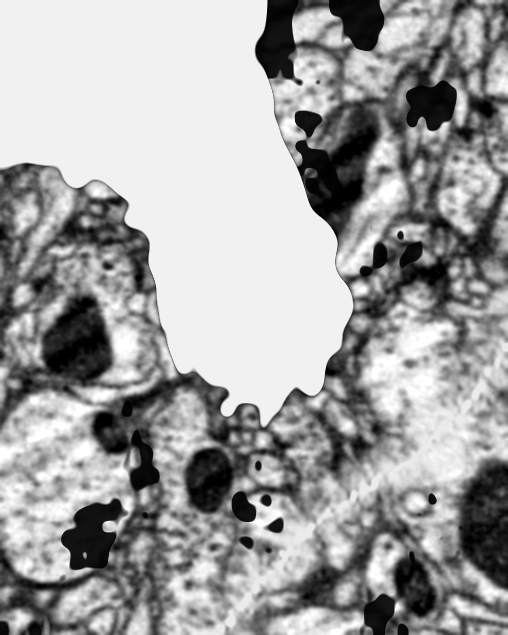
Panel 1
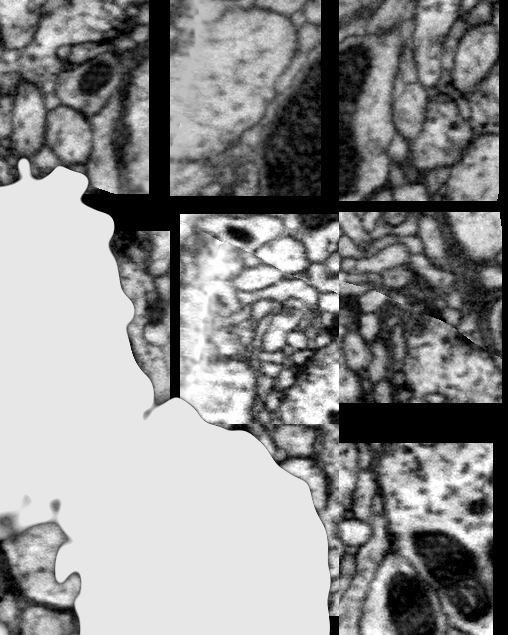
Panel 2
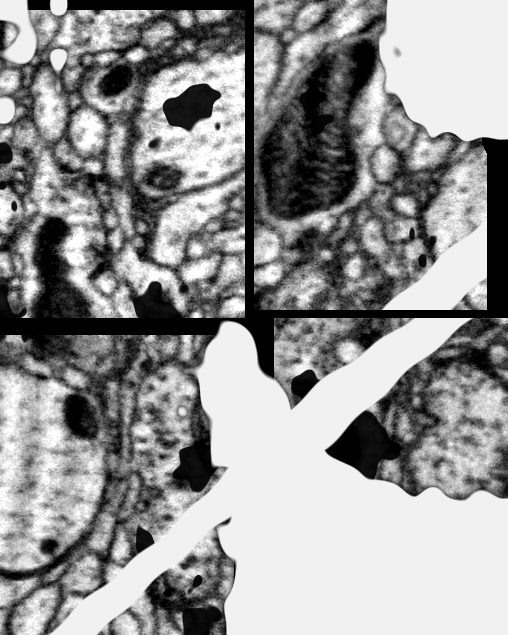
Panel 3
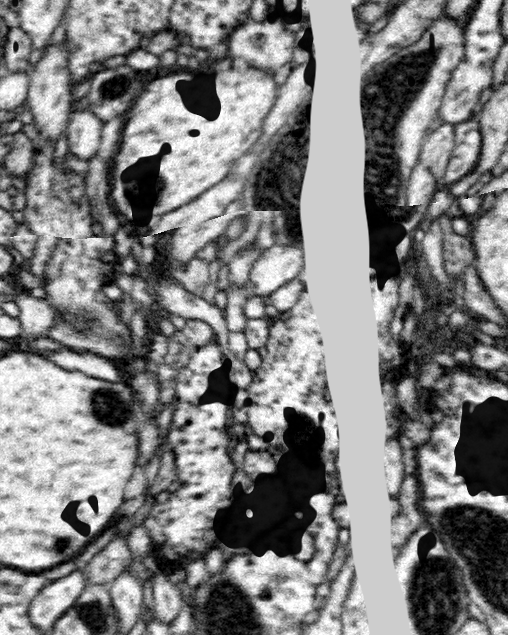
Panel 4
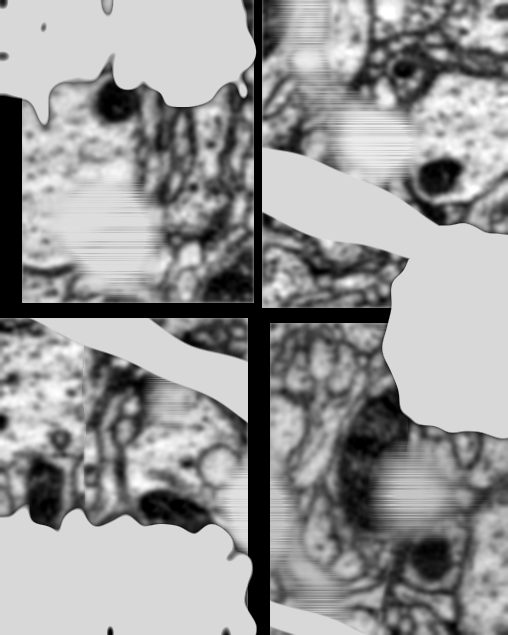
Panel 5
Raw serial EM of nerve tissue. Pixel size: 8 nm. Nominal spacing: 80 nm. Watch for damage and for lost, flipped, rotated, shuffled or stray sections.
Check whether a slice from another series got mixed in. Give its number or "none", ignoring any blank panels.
none

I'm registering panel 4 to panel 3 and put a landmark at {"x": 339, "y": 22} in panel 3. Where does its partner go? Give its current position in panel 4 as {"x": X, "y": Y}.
{"x": 389, "y": 43}

